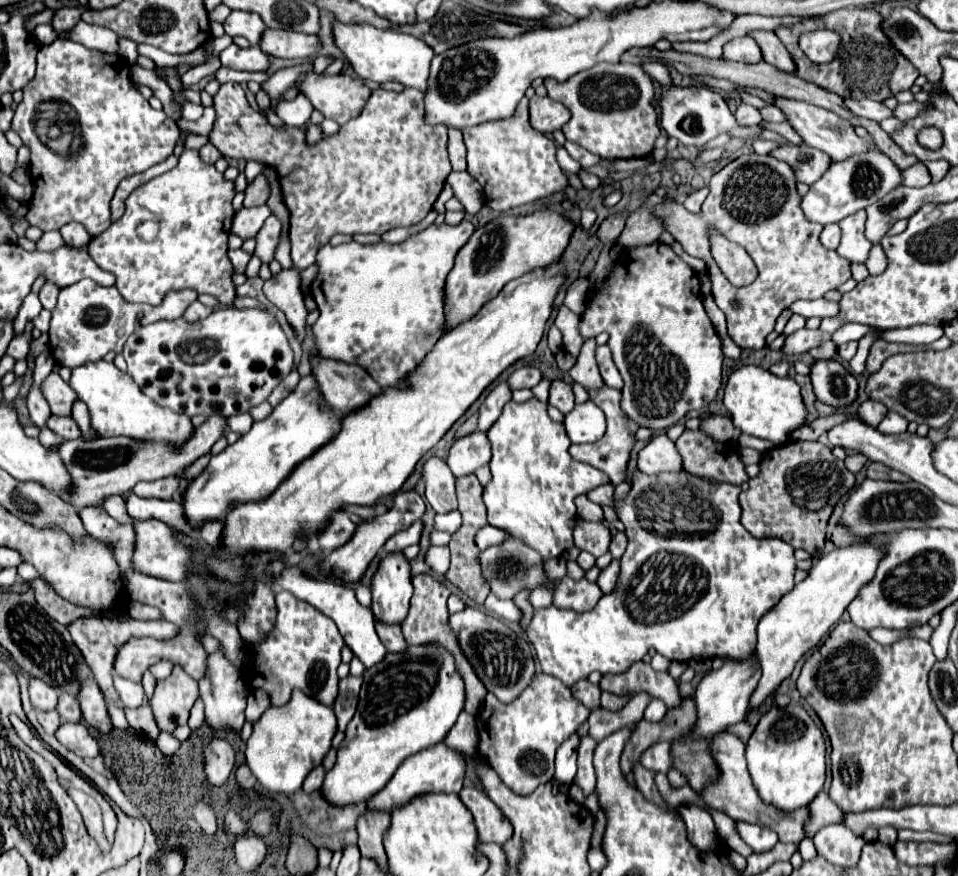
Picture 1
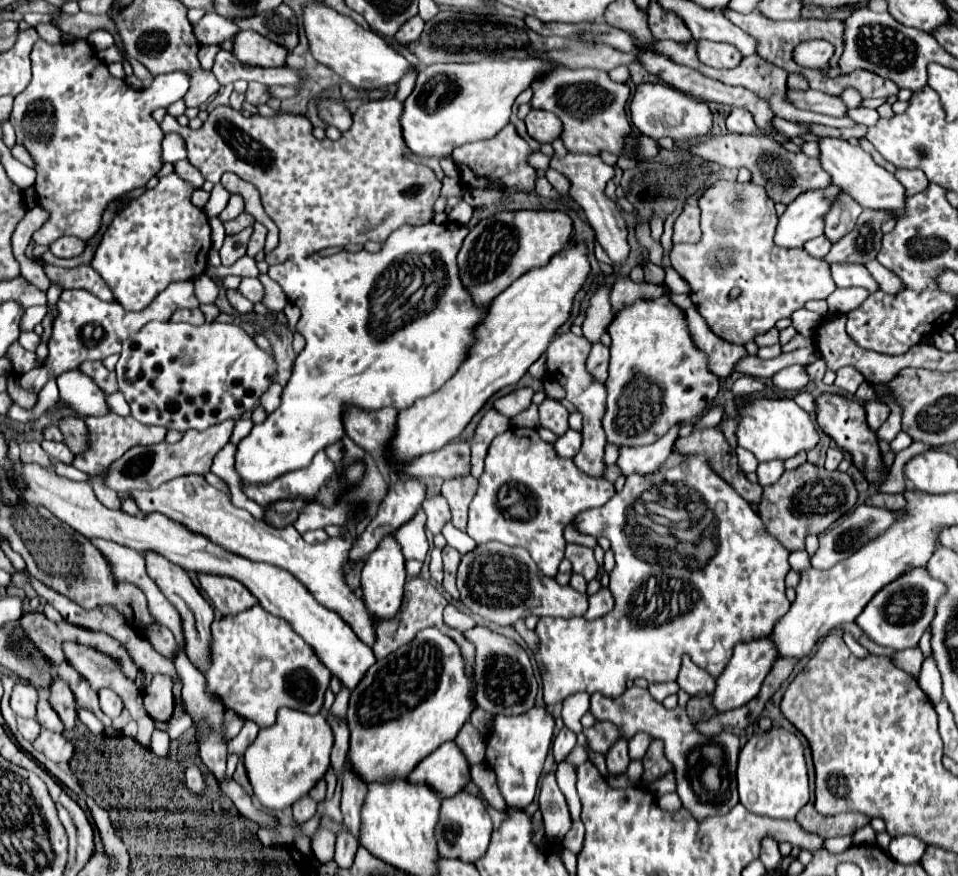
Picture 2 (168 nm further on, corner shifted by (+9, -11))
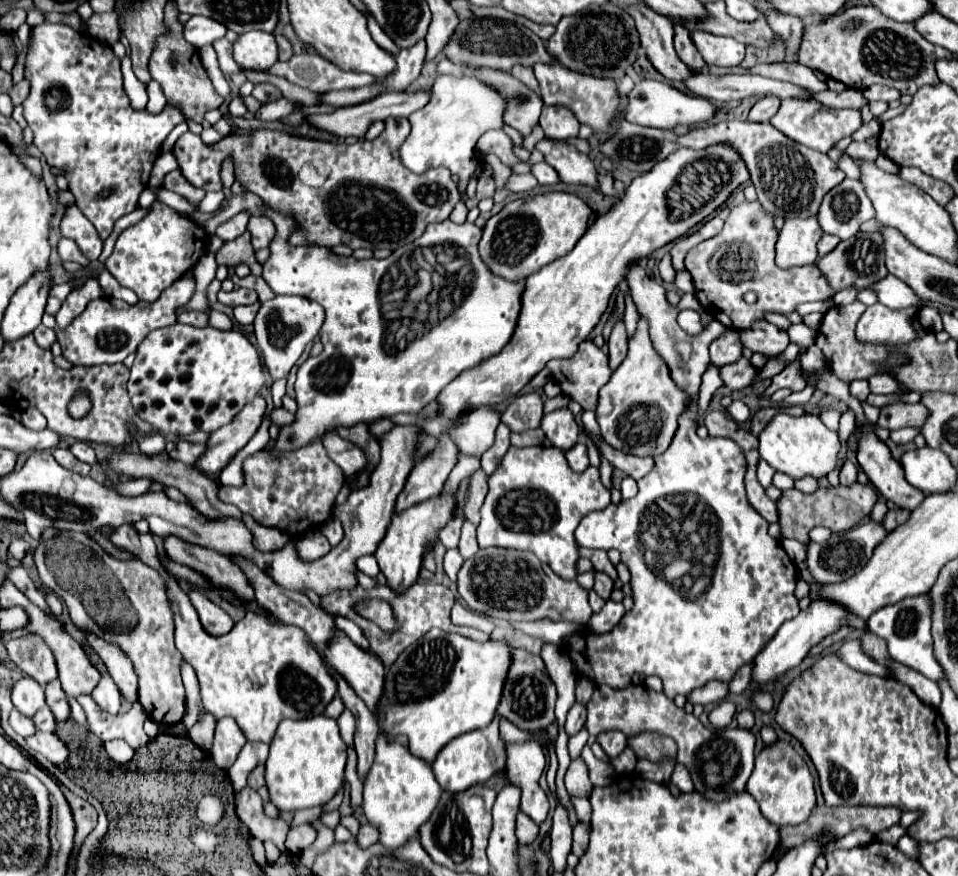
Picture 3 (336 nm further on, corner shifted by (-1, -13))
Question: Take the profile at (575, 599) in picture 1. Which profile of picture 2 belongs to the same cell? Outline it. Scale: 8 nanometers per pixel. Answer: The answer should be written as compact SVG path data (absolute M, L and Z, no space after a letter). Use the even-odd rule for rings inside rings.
M483 543L477 545L471 553L463 555L459 571L457 571L457 589L461 593L461 603L469 607L471 613L481 615L487 621L493 621L497 625L513 625L519 617L537 615L537 617L583 617L587 611L587 595L575 591L573 587L561 587L555 579L543 575L539 567L533 563L529 553L525 549L509 547L503 543Z

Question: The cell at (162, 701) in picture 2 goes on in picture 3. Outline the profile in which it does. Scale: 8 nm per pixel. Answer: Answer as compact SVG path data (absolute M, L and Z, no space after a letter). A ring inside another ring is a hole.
M63 533L53 539L41 539L35 551L35 563L43 583L69 607L71 621L83 633L93 633L107 643L119 645L119 649L131 659L139 681L139 703L149 719L157 721L161 727L177 725L185 713L185 689L181 681L183 657L173 643L173 611L161 575L141 561L115 561L115 557L107 557L107 553L103 553L103 549L99 549L99 545L95 545L85 533Z

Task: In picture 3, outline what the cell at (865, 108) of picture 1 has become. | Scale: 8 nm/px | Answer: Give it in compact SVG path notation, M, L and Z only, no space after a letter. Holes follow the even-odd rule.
M709 71L695 73L683 81L689 93L697 97L705 97L709 101L733 101L733 99L745 99L751 95L765 97L765 95L775 95L779 99L787 97L807 97L803 87L783 83L777 79L767 79L761 75L753 73L743 73L743 75L711 75Z

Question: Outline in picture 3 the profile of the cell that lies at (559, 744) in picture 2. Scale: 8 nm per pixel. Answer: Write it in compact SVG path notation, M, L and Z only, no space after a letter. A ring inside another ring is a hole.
M575 701L573 707L571 707L569 713L567 713L567 723L565 723L565 731L567 731L567 735L575 735L577 731L581 731L583 721L585 721L585 713L587 713L585 705L579 703L579 701Z

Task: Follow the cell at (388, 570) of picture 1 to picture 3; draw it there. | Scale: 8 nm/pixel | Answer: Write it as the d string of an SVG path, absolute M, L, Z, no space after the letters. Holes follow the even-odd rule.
M453 491L451 495L443 495L443 497L435 495L427 501L421 501L401 513L393 515L389 529L375 551L381 573L387 577L387 583L393 591L409 589L417 581L425 551L431 551L437 545L439 531L451 521L451 517L455 513L455 505L457 505L457 497Z

